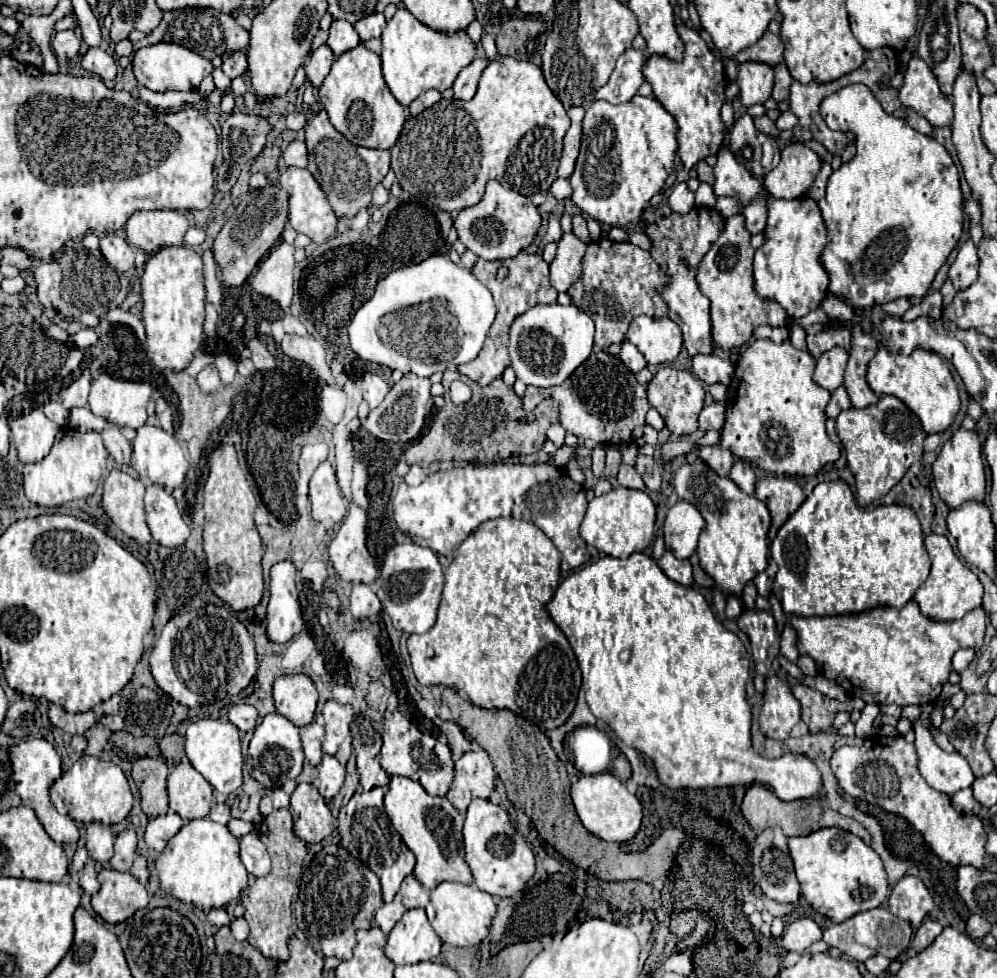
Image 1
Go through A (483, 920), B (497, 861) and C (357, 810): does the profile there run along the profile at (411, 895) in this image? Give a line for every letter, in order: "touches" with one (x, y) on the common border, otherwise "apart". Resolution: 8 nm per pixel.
A: touches (429, 899)
B: apart
C: touches (402, 881)

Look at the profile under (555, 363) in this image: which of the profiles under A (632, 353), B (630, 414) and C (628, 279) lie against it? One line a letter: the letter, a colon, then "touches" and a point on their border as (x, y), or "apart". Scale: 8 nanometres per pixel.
A: apart
B: touches (564, 380)
C: touches (590, 317)

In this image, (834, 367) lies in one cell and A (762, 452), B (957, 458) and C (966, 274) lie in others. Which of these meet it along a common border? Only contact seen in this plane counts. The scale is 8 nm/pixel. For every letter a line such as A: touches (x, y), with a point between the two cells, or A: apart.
A: touches (815, 381)
B: apart
C: apart

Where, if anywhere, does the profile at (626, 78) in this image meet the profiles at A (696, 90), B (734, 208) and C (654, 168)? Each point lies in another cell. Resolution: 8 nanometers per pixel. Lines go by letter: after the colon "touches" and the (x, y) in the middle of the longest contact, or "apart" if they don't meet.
A: touches (642, 66)
B: apart
C: touches (617, 103)

